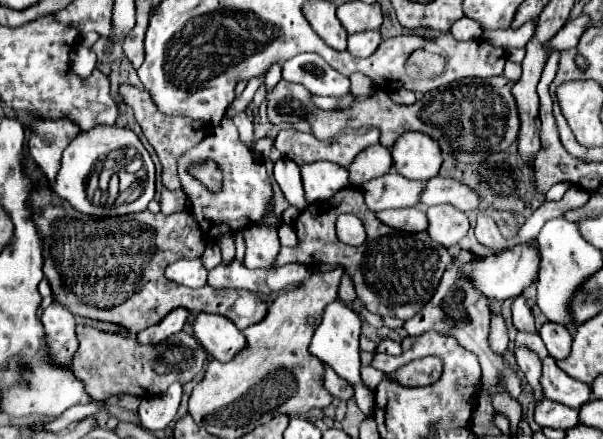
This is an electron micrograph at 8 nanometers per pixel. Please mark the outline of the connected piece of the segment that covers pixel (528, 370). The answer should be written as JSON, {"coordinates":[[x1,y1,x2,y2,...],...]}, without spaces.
{"coordinates":[[514,348,516,352,516,362,520,366,520,370,524,372,532,392,534,392,534,398,540,402,544,400,544,392,542,392,542,386,540,386,540,376,542,376,542,362,540,358,534,354,534,352,526,352,524,348]]}

